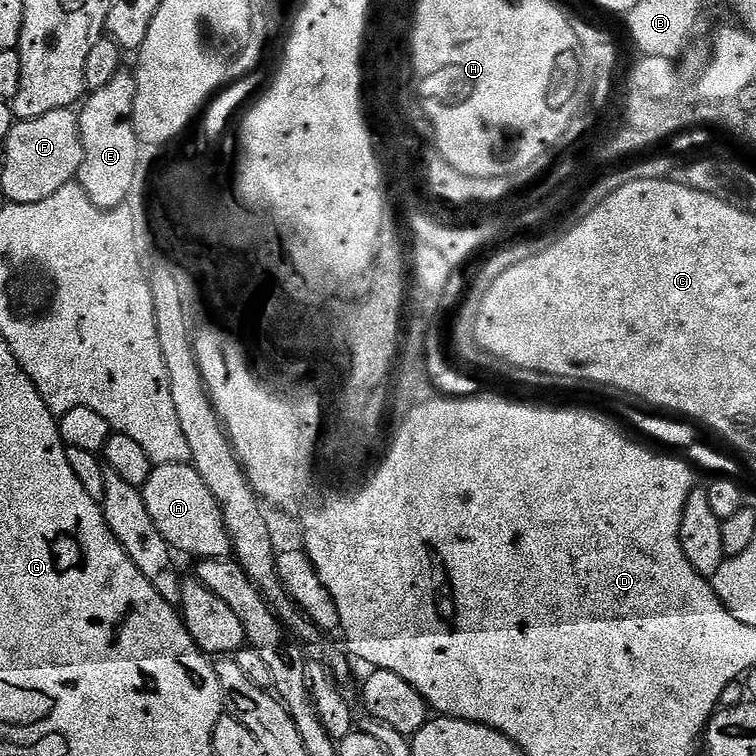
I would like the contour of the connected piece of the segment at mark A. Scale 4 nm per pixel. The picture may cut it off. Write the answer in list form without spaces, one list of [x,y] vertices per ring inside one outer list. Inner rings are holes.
[[[191,463],[155,465],[142,491],[146,510],[150,510],[150,518],[154,518],[154,526],[158,526],[162,538],[166,538],[168,545],[177,553],[189,552],[195,558],[224,558],[232,552],[232,539],[228,537],[218,502]]]

